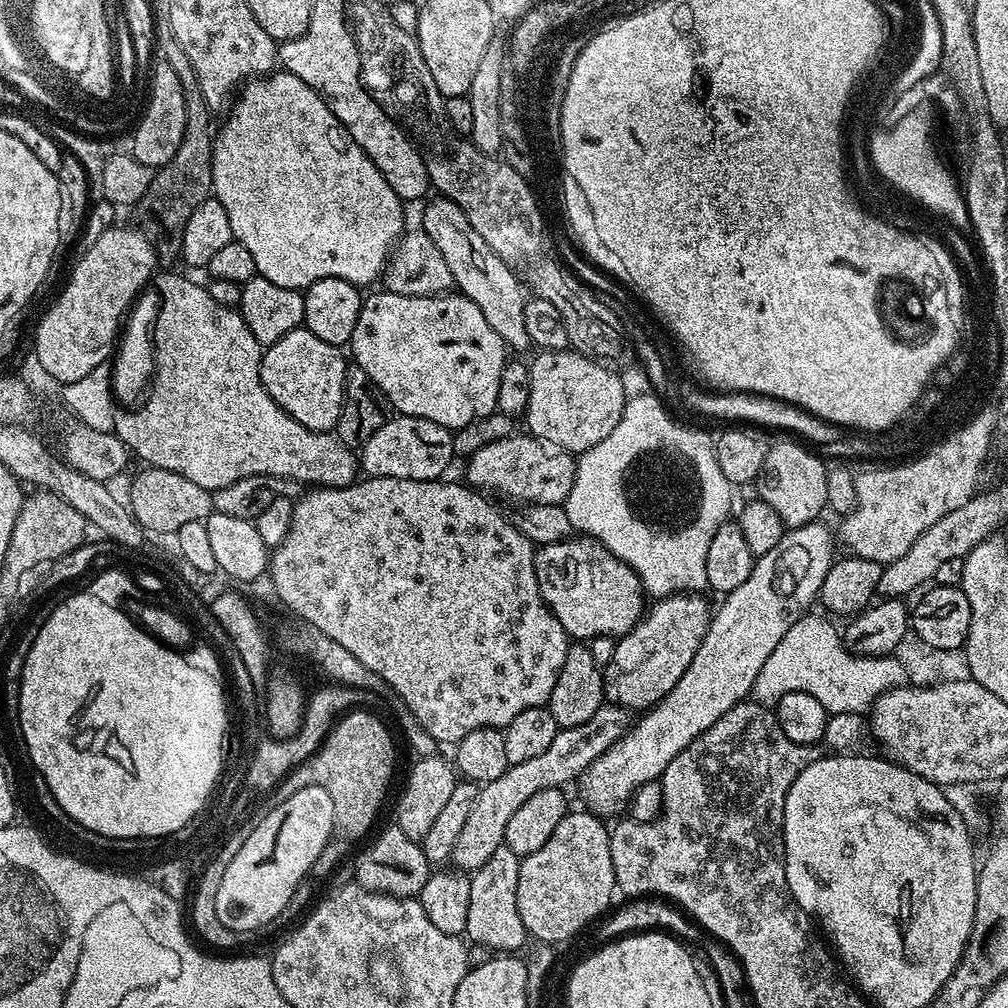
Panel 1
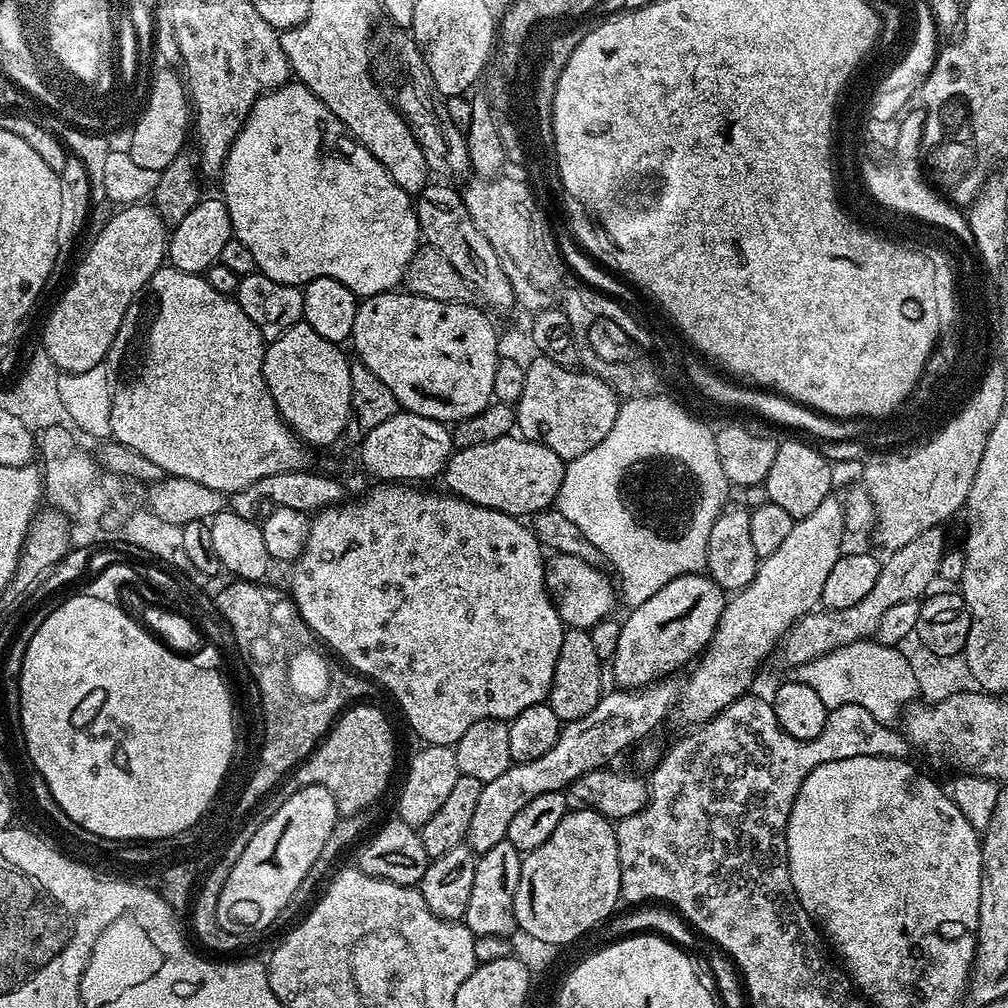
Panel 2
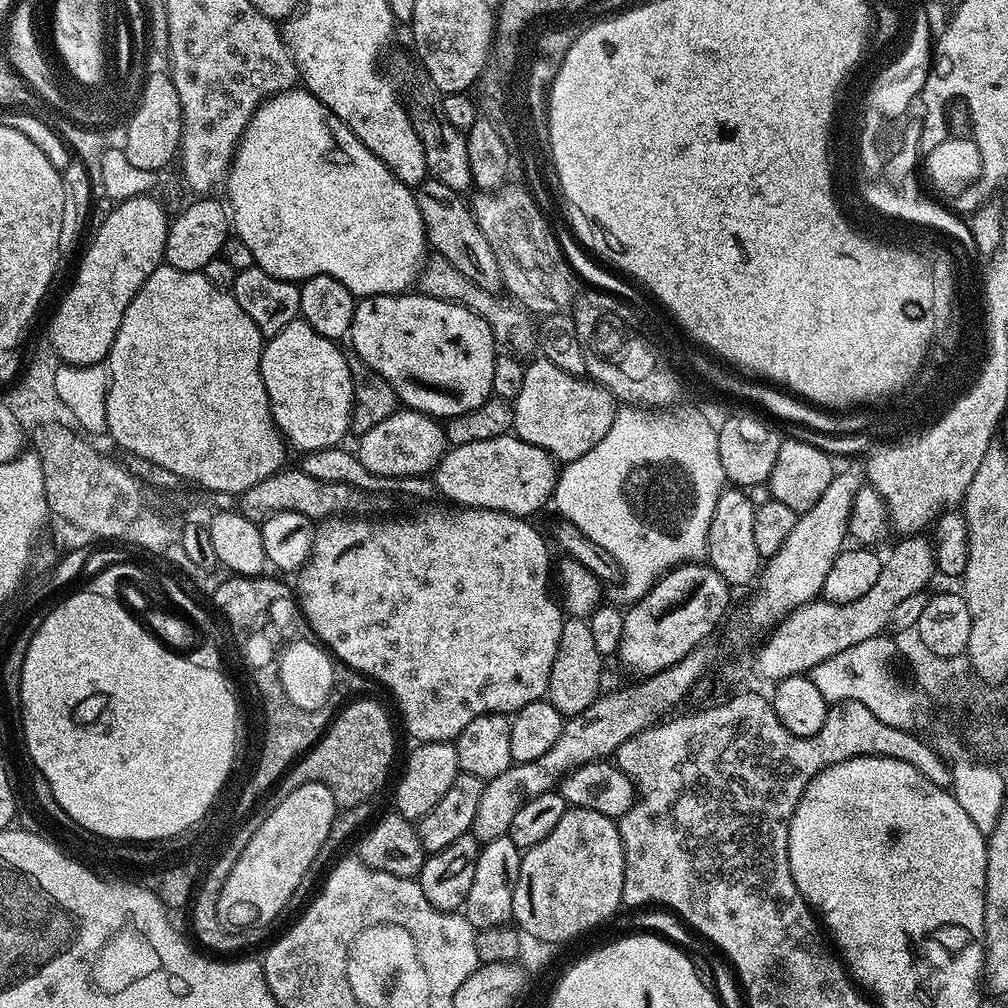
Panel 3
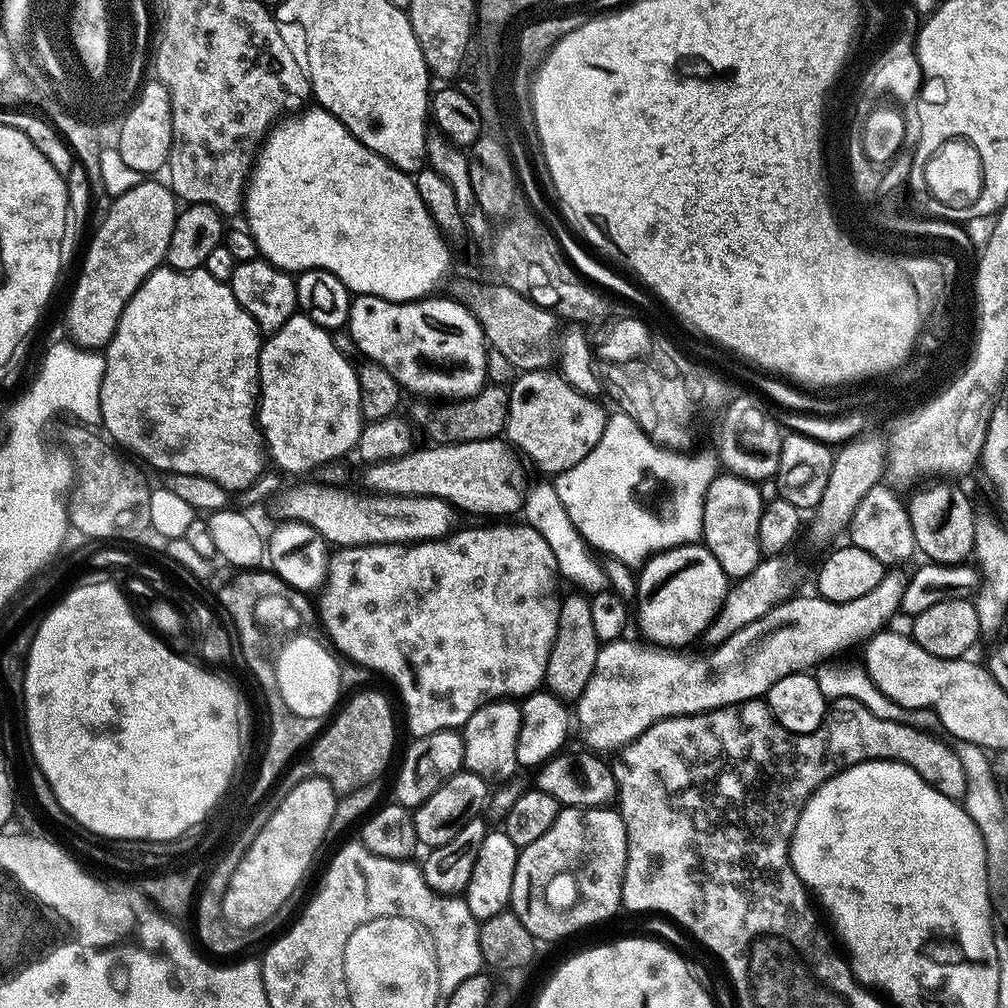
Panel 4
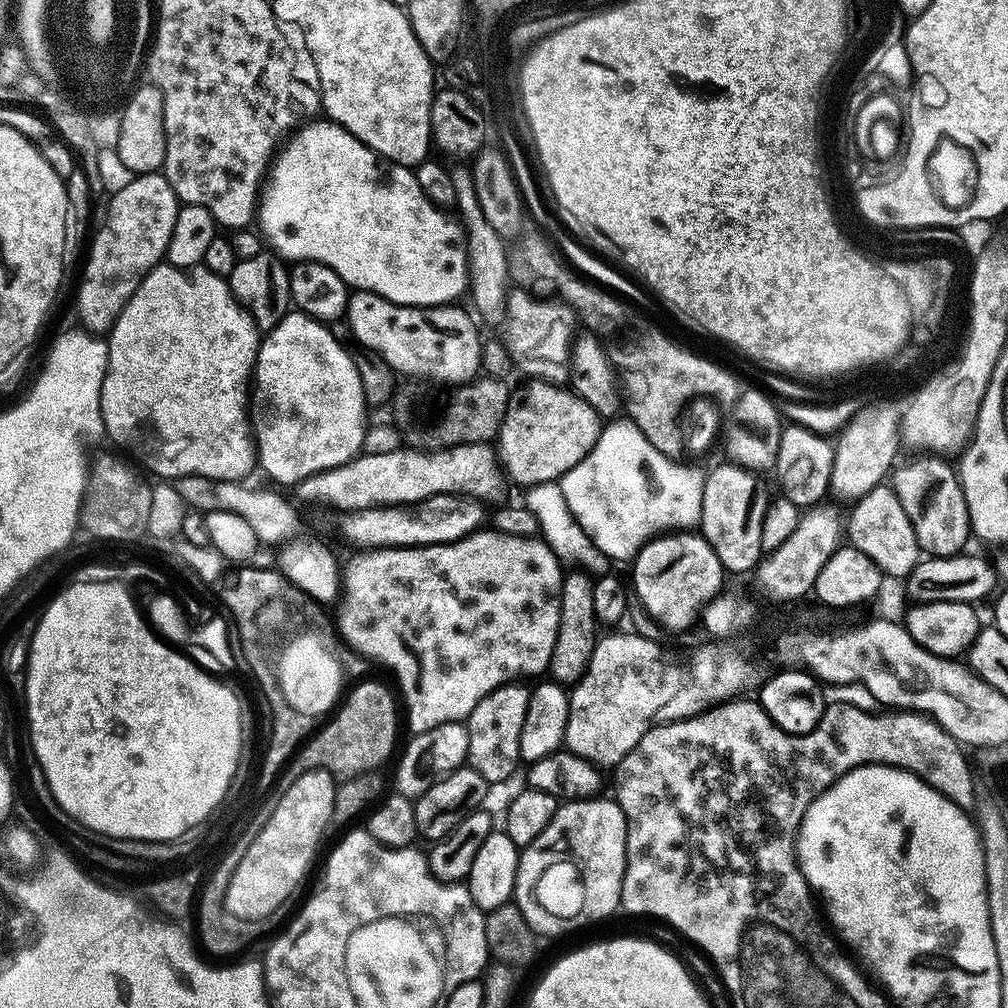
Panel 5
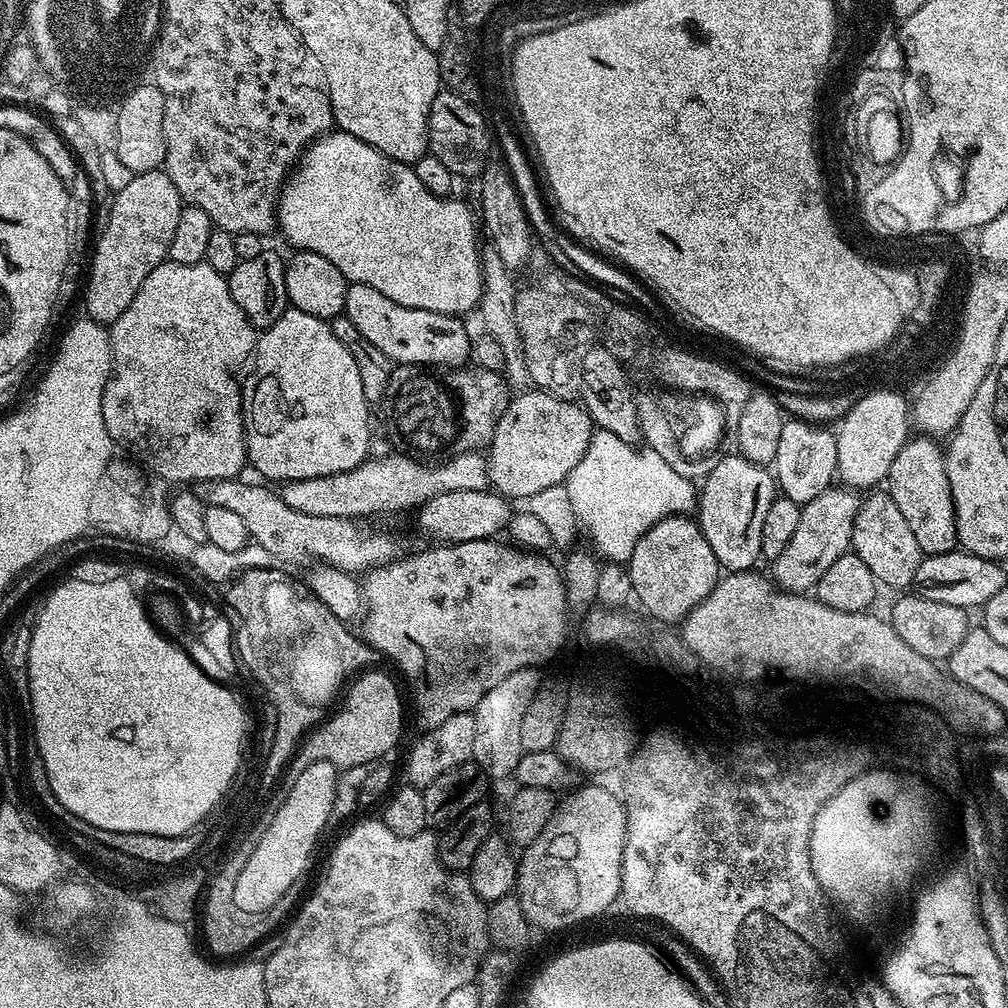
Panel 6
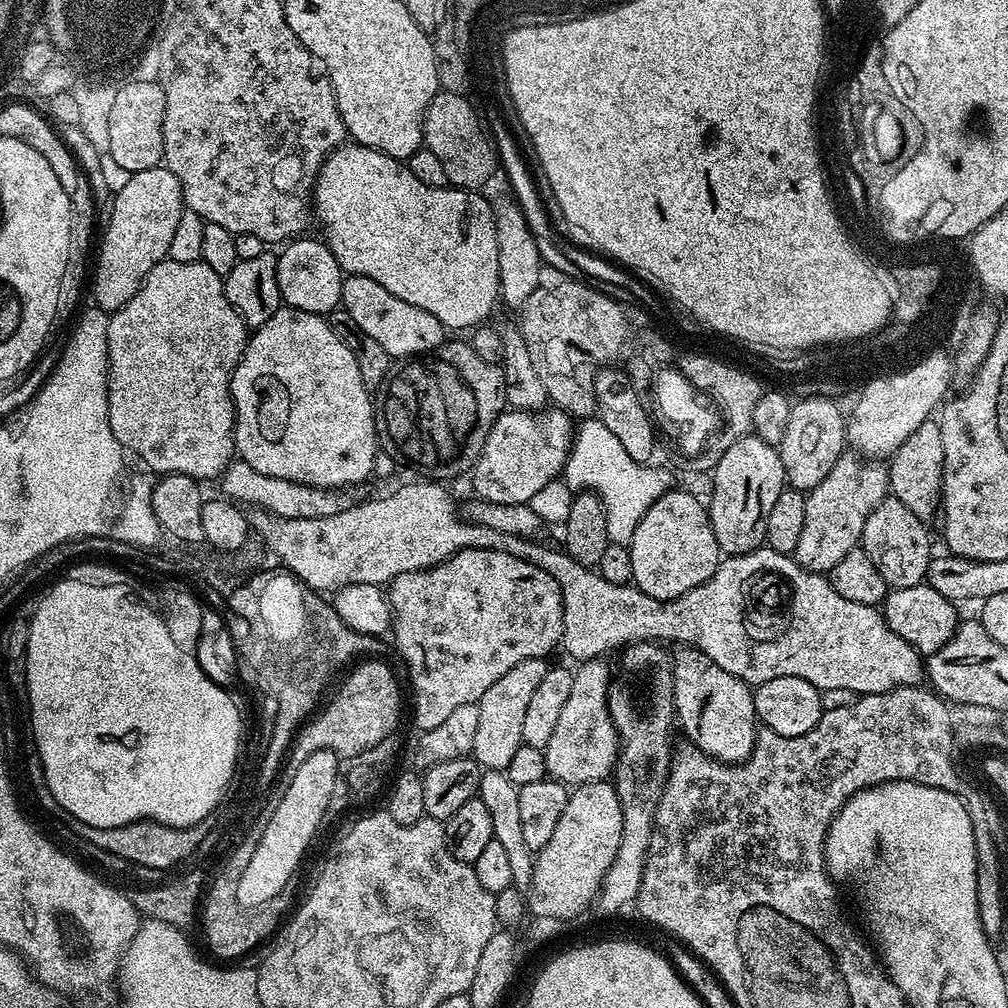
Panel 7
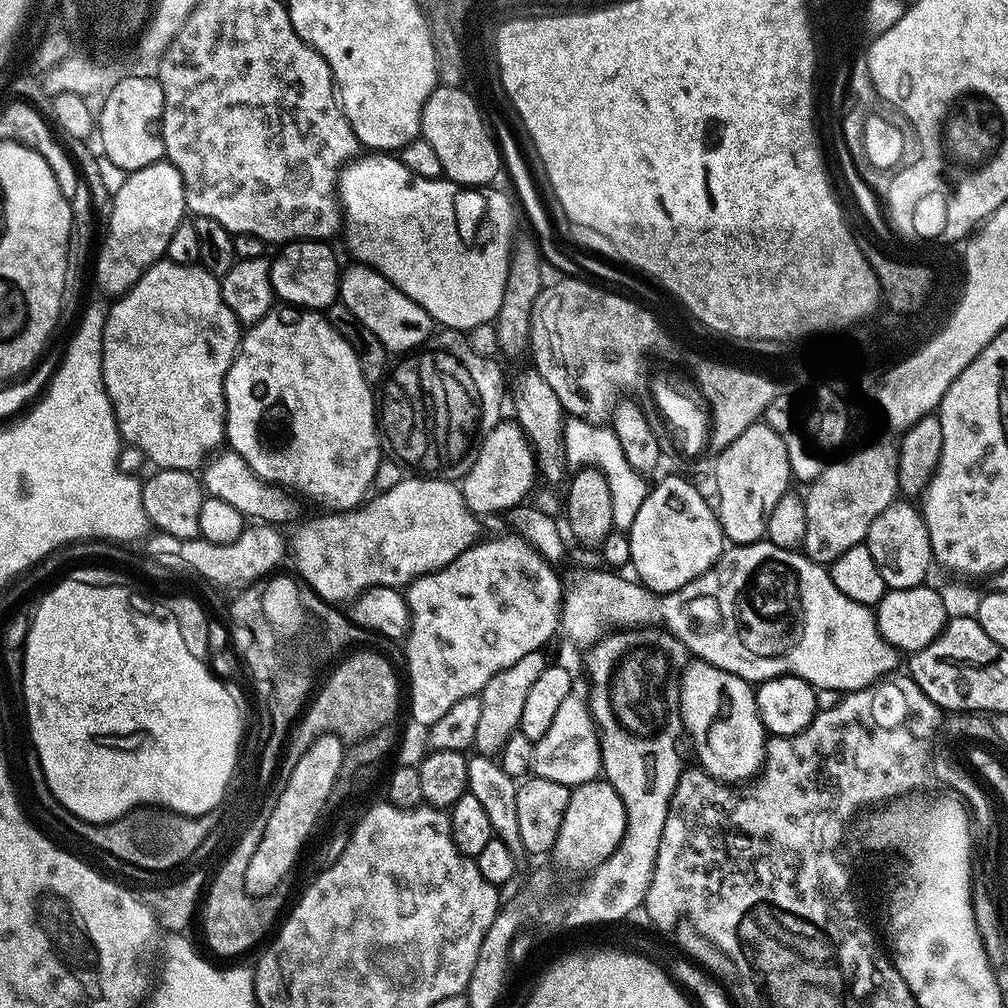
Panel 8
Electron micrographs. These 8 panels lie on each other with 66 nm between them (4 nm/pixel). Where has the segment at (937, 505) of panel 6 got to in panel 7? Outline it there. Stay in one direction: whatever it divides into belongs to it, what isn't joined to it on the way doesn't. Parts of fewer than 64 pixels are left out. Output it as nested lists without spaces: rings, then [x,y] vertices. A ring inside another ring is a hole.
[[[932,418],[922,422],[922,426],[918,426],[918,430],[914,430],[914,434],[910,434],[910,438],[906,438],[906,442],[902,442],[902,446],[898,446],[898,450],[892,453],[886,467],[891,495],[896,496],[898,502],[902,502],[902,506],[906,506],[906,510],[910,510],[910,514],[914,514],[919,520],[931,521],[931,516],[935,512],[937,515],[938,512],[940,487],[944,477],[944,451],[942,450],[942,430],[939,423]]]

